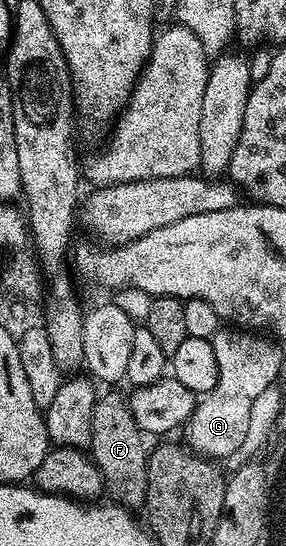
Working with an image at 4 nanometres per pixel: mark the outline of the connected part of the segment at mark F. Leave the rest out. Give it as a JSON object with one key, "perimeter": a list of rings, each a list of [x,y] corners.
{"perimeter":[[[102,393],[95,404],[95,412],[91,416],[91,444],[88,453],[99,468],[105,481],[104,493],[110,494],[117,504],[129,502],[144,503],[147,492],[147,476],[149,460],[147,457],[146,435],[142,434],[135,416],[131,416],[129,399],[123,393]]]}

